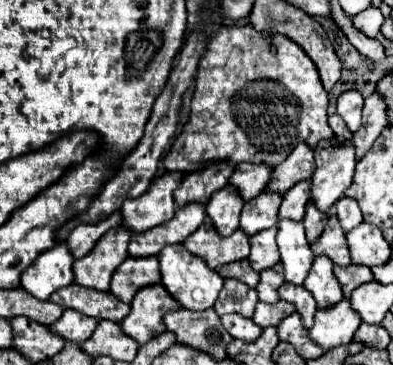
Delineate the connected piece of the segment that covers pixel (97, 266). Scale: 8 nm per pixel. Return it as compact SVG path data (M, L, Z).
M121 225L107 231L91 253L75 261L75 283L107 291L113 271L129 257L127 243L131 239L131 233L131 229Z

